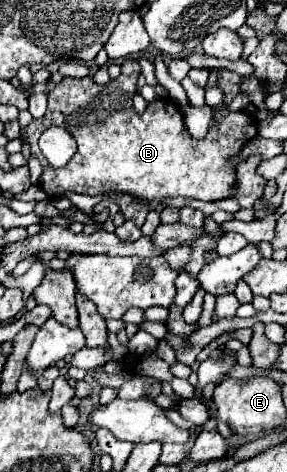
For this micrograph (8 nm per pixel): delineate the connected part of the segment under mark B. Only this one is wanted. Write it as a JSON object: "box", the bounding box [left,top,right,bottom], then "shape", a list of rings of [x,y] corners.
{"box":[21,59,257,201],"shape":[[[127,59],[121,63],[121,75],[107,85],[95,83],[89,75],[83,79],[65,77],[49,93],[45,117],[41,123],[34,119],[21,138],[29,142],[32,154],[39,159],[39,135],[51,125],[65,125],[77,141],[77,153],[65,167],[55,171],[47,161],[41,161],[43,175],[39,177],[39,187],[55,199],[69,191],[85,195],[123,191],[145,201],[161,201],[165,197],[217,201],[229,197],[235,183],[235,167],[229,165],[229,157],[237,155],[257,135],[257,121],[235,111],[219,125],[211,123],[205,141],[197,141],[187,133],[183,117],[171,101],[155,101],[147,105],[143,115],[133,109],[137,77],[139,63]]]}

